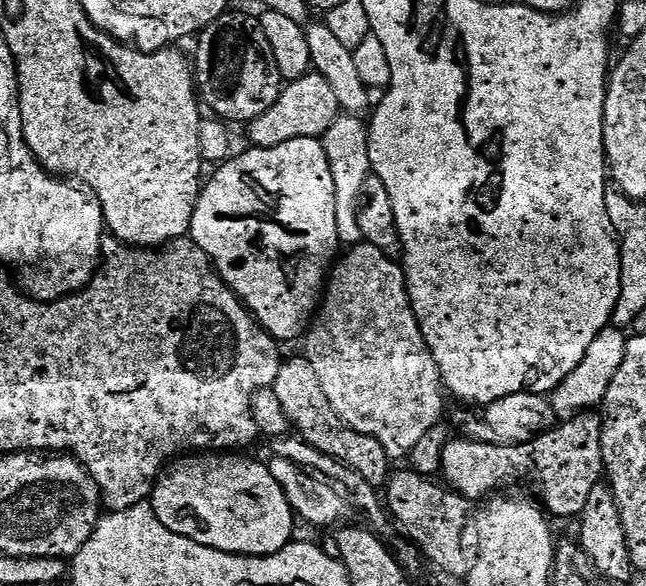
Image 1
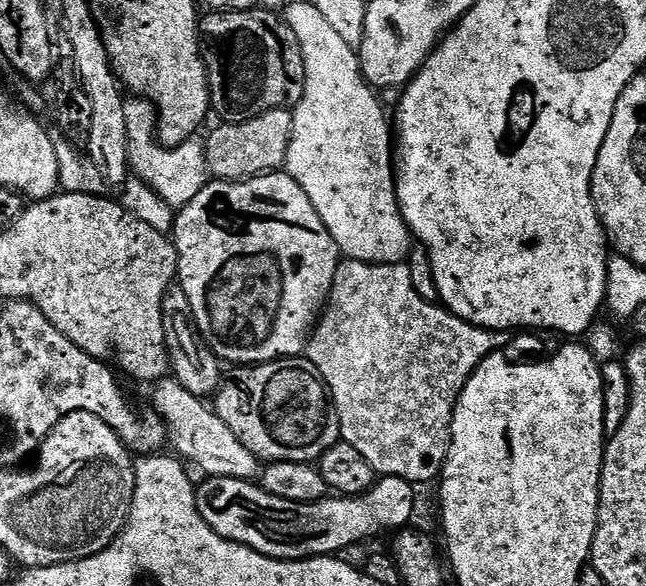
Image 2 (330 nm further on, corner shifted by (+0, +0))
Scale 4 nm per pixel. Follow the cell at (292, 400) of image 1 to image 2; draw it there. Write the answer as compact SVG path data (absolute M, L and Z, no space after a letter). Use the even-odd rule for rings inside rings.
M304 358L240 366L235 369L236 377L225 379L216 393L216 415L234 430L238 442L261 461L312 464L319 461L330 446L341 443L336 406L324 381L309 368Z

